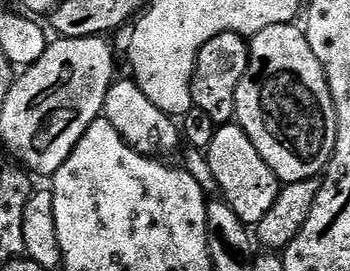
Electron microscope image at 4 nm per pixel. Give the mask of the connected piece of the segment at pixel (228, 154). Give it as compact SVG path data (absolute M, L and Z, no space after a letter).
M239 124L218 125L207 149L207 159L220 197L229 205L231 212L239 216L245 227L256 227L257 222L267 216L271 204L275 204L277 194L283 186L259 156L255 144L249 139L244 128Z

